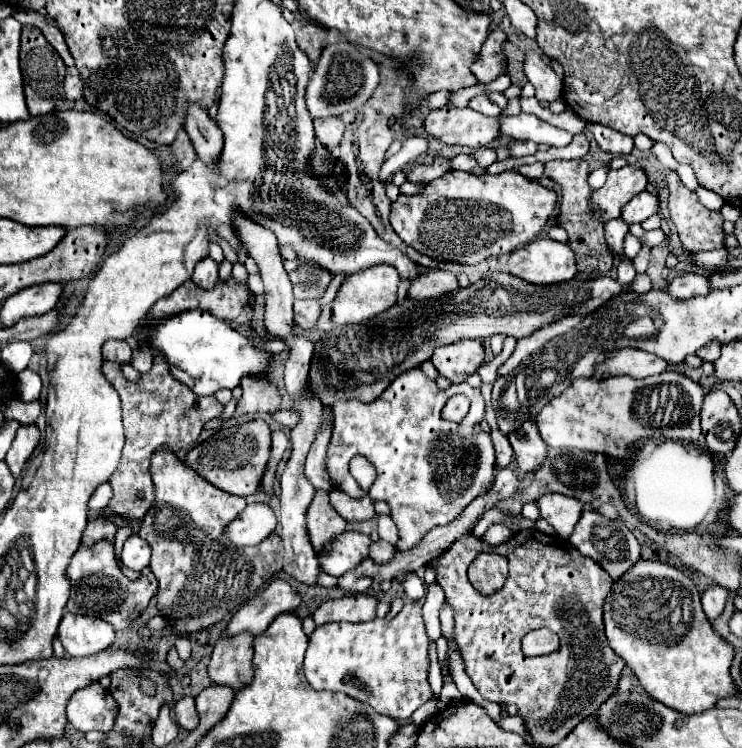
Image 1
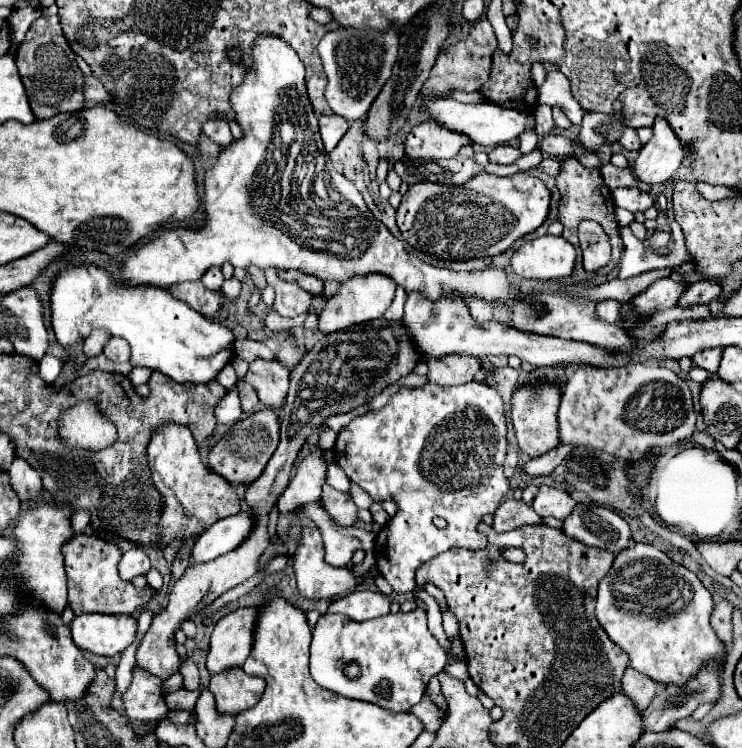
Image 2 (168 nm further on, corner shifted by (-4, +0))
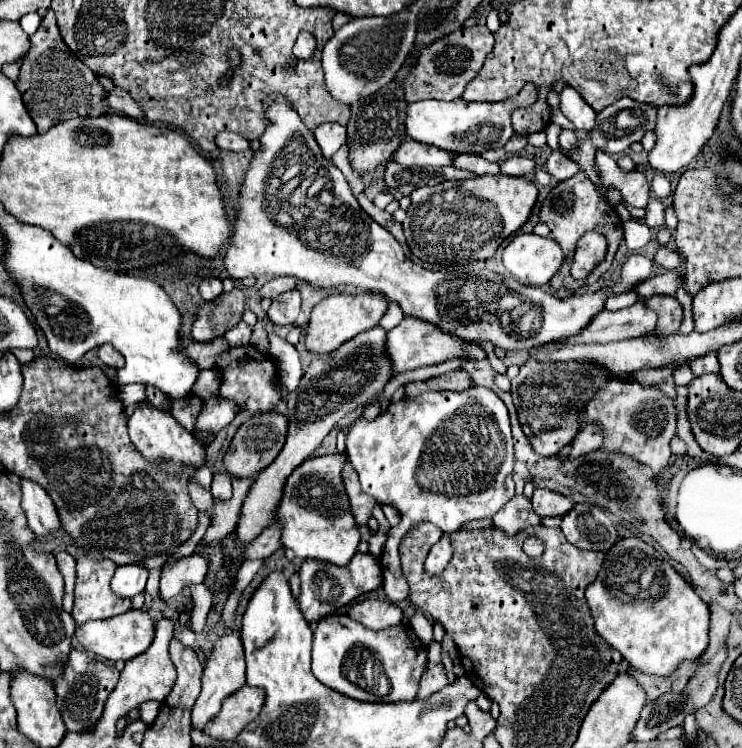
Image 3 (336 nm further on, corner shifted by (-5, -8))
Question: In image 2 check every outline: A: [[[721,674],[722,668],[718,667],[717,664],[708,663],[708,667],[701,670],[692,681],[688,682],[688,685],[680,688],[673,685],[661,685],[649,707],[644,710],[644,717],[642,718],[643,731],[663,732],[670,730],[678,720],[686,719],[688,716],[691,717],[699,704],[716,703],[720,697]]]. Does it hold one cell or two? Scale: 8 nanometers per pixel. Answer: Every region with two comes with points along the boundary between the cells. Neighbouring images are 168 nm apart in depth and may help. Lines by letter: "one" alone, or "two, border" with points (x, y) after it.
A: one

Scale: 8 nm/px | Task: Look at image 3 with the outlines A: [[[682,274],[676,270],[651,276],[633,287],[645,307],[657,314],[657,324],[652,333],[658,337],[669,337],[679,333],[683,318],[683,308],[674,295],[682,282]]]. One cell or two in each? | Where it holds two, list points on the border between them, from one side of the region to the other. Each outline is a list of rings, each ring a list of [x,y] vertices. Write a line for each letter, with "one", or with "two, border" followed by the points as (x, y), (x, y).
A: two, border (673, 296), (654, 294), (642, 298)

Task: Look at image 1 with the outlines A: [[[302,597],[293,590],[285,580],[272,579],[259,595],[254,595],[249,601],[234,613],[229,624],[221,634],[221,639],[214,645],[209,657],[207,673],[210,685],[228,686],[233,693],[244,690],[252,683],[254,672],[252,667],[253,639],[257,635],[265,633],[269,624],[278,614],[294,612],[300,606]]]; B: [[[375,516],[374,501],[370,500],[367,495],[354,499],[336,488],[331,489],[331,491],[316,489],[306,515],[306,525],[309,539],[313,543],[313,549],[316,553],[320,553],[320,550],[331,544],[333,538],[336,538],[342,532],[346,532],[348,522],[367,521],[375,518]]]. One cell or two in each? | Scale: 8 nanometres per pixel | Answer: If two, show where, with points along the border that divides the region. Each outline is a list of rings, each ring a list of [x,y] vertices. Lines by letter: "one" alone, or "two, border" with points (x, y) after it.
A: two, border (254, 636), (248, 632), (243, 632), (231, 637), (221, 638)
B: two, border (329, 491), (328, 498), (332, 507), (347, 522)

